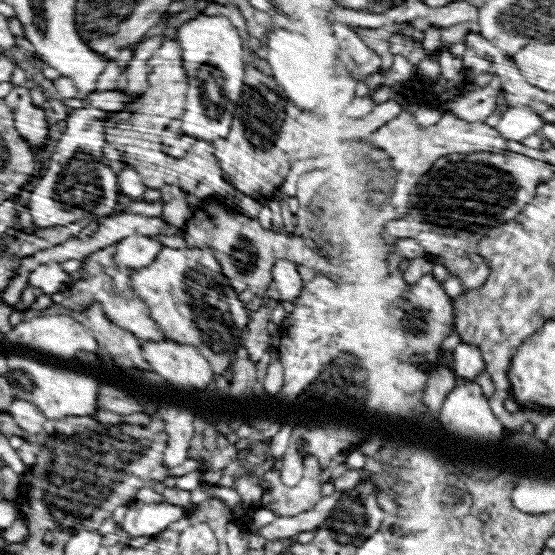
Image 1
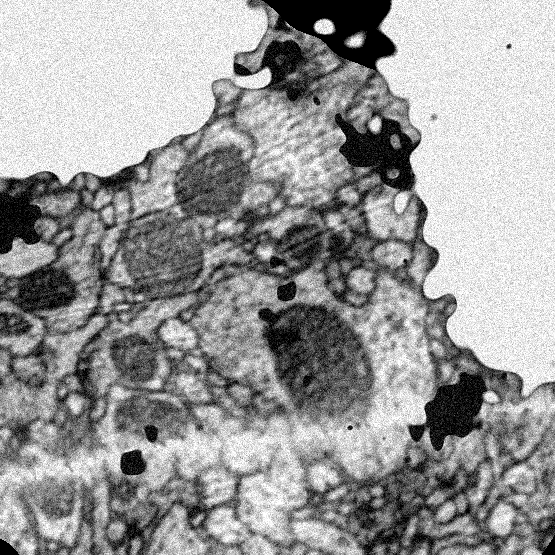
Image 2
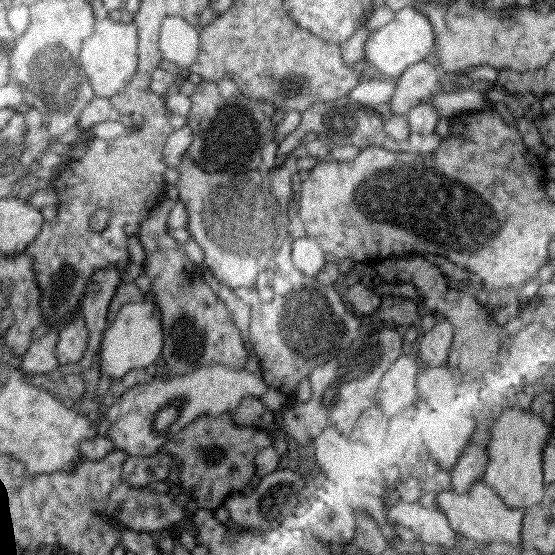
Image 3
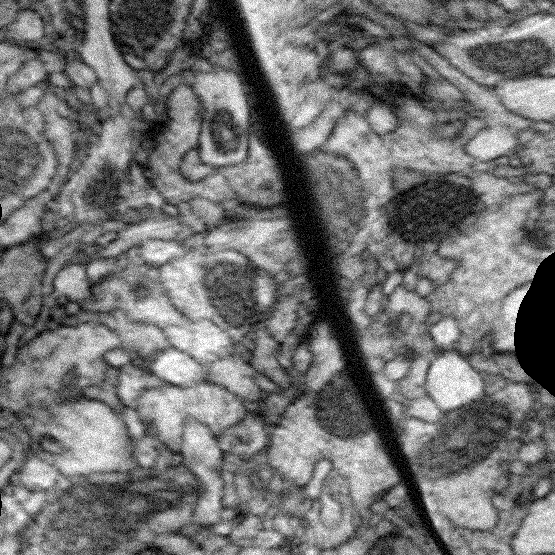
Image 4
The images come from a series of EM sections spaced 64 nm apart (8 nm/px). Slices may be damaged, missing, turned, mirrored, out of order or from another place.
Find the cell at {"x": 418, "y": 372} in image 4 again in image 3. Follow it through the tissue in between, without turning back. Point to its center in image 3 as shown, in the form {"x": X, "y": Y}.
{"x": 257, "y": 45}

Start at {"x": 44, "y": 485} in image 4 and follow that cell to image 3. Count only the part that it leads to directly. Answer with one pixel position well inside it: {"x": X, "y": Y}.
{"x": 554, "y": 463}

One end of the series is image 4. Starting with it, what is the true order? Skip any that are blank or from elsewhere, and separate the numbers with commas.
4, 1, 2, 3

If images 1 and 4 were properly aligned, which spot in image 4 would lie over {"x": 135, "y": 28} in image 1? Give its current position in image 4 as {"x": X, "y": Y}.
{"x": 157, "y": 60}

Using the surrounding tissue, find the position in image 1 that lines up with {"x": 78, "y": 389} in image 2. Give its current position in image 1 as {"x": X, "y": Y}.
{"x": 183, "y": 207}

